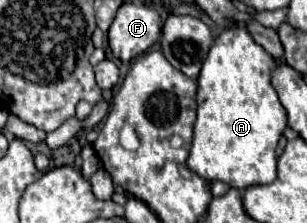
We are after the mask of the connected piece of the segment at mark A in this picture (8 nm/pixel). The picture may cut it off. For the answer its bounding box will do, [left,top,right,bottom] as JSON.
[188,28,286,190]

